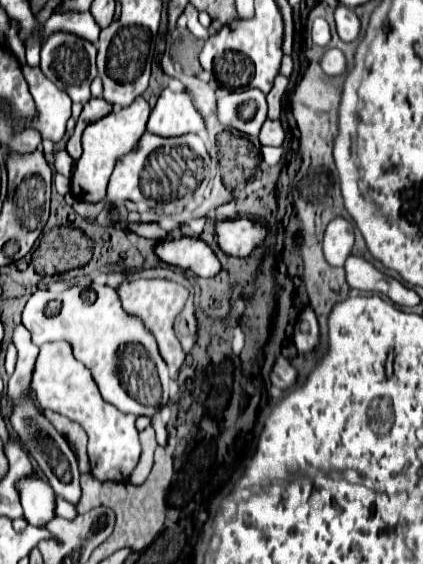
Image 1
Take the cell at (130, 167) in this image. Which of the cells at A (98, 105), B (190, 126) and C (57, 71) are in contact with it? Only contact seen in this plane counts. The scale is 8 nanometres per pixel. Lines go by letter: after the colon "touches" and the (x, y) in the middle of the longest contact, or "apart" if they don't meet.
A: apart
B: touches (155, 134)
C: apart

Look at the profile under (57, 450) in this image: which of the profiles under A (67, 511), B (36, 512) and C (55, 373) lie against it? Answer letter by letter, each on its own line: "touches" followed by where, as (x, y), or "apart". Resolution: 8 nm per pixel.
A: touches (65, 499)
B: touches (51, 487)
C: touches (30, 382)

